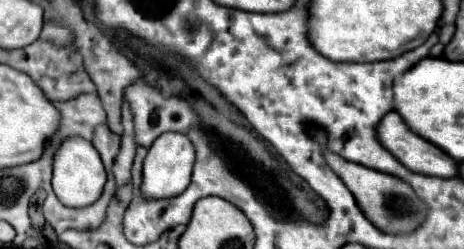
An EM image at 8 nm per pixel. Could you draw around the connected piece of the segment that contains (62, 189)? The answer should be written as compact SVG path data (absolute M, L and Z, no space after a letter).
M68 137L68 141L60 143L60 149L56 149L54 157L54 175L52 175L52 189L56 197L68 205L68 207L86 207L92 205L106 183L106 171L100 161L98 151L90 141L84 141L82 137Z

